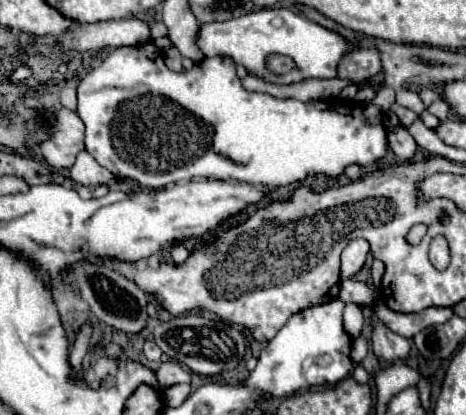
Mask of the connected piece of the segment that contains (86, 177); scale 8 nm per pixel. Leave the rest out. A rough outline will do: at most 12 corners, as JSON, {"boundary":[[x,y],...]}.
{"boundary":[[88,152],[78,154],[70,178],[82,186],[110,184],[114,176]]}

